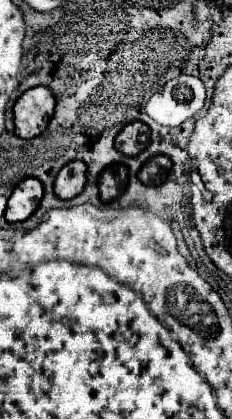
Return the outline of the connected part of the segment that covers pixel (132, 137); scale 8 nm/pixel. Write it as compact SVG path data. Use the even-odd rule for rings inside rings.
M130 122L118 136L116 136L116 148L126 156L138 156L148 144L140 142L140 136L150 138L150 128L144 122Z

